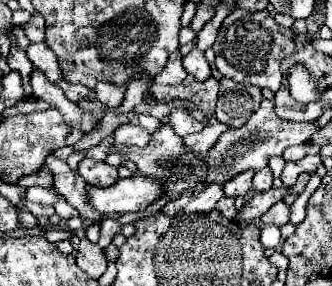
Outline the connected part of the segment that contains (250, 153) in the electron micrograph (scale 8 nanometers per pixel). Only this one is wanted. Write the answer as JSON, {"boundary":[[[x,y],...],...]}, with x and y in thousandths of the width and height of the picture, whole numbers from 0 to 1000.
{"boundary":[[[798,350],[786,357],[780,385],[726,441],[726,448],[690,448],[660,497],[648,503],[648,517],[636,517],[636,531],[617,538],[623,559],[623,643],[672,643],[690,622],[714,615],[732,594],[786,594],[804,580],[804,559],[816,545],[846,545],[858,517],[889,510],[889,503],[913,503],[931,490],[931,476],[949,462],[949,434],[889,434],[889,427],[858,427],[840,420],[840,406],[822,385],[822,357]]]}

